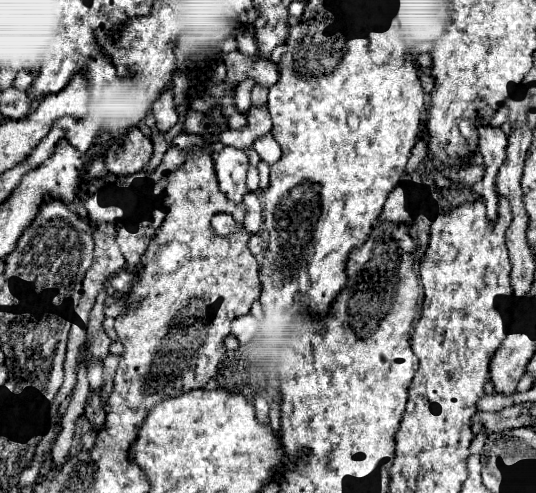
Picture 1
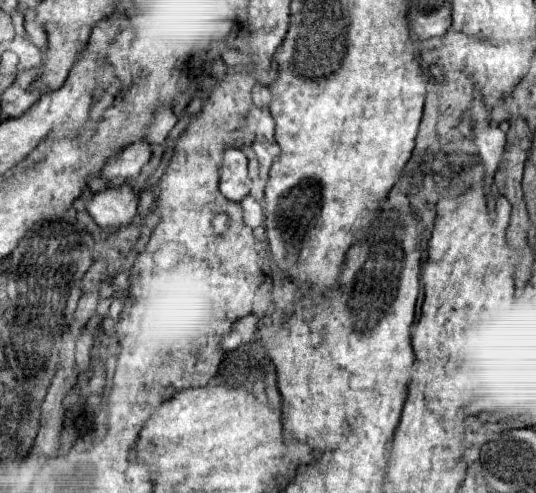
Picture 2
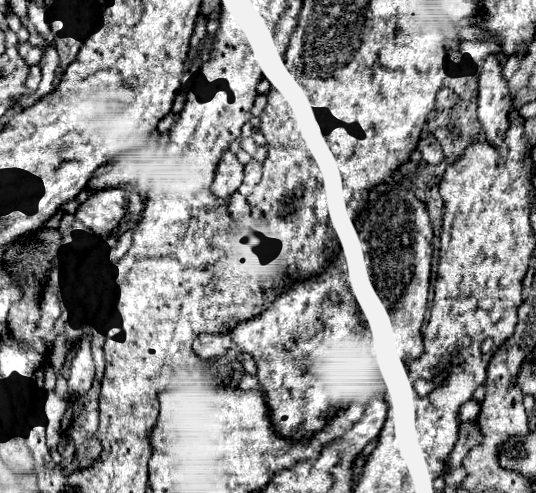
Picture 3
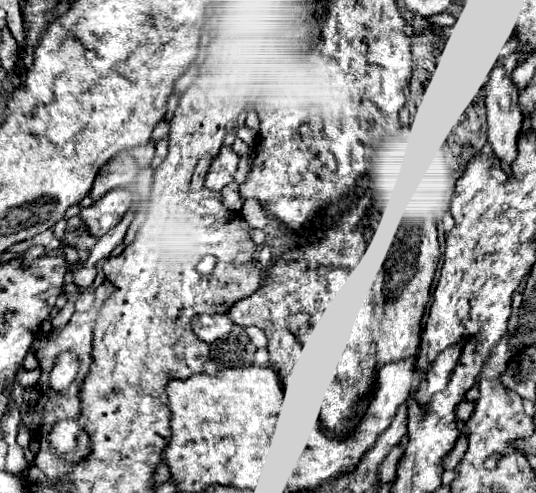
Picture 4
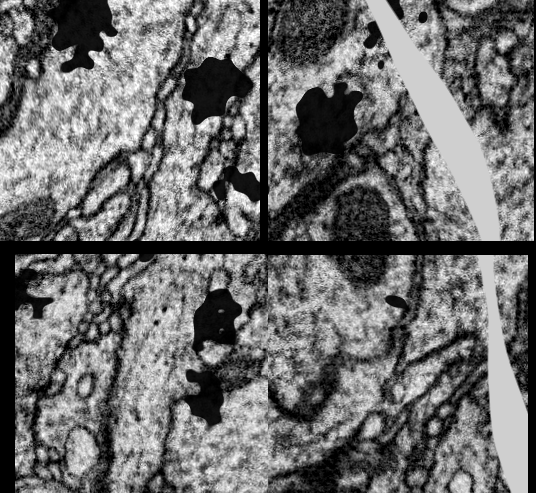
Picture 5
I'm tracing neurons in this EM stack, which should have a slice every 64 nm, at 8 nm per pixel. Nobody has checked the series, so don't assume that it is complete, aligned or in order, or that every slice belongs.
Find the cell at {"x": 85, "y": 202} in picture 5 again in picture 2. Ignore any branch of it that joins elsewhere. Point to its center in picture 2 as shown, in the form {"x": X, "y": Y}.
{"x": 128, "y": 162}

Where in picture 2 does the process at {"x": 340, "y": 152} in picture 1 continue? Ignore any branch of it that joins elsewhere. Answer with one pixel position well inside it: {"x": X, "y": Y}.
{"x": 348, "y": 99}

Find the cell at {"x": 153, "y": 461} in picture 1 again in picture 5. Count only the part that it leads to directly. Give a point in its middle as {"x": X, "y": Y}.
{"x": 236, "y": 445}

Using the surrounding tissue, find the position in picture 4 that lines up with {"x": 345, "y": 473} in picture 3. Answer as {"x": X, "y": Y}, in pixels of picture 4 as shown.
{"x": 379, "y": 478}

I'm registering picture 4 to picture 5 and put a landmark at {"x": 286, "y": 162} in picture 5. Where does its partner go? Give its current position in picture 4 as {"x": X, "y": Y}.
{"x": 303, "y": 153}

